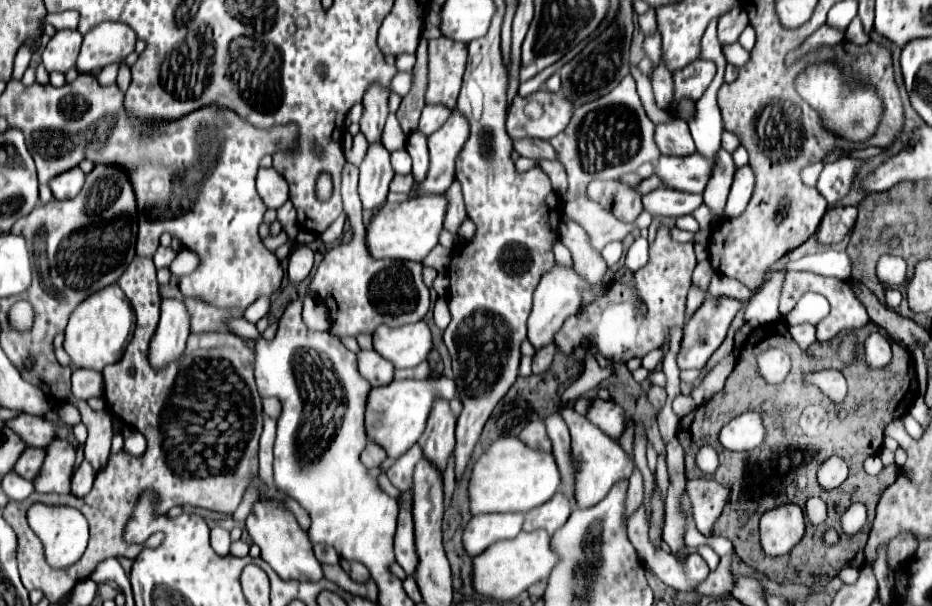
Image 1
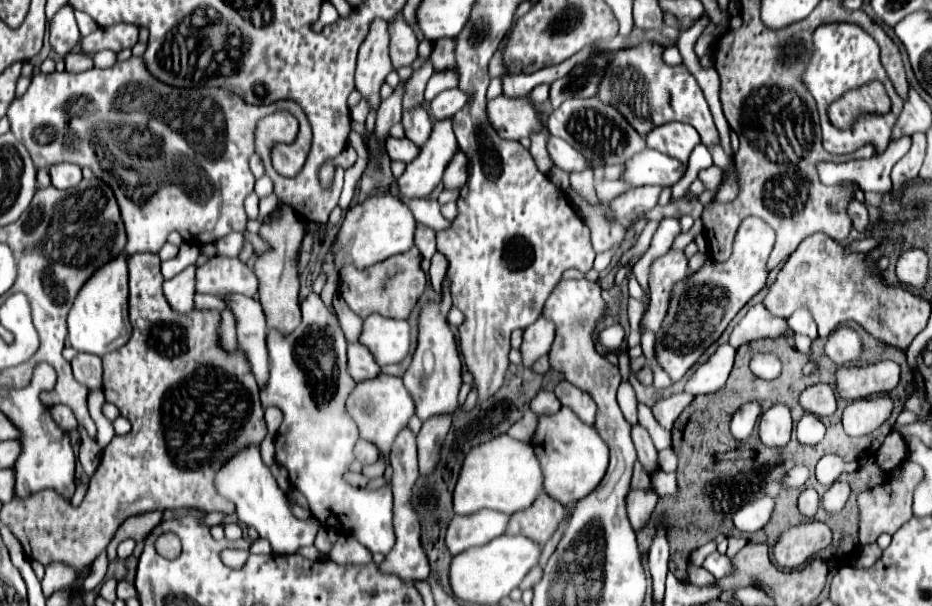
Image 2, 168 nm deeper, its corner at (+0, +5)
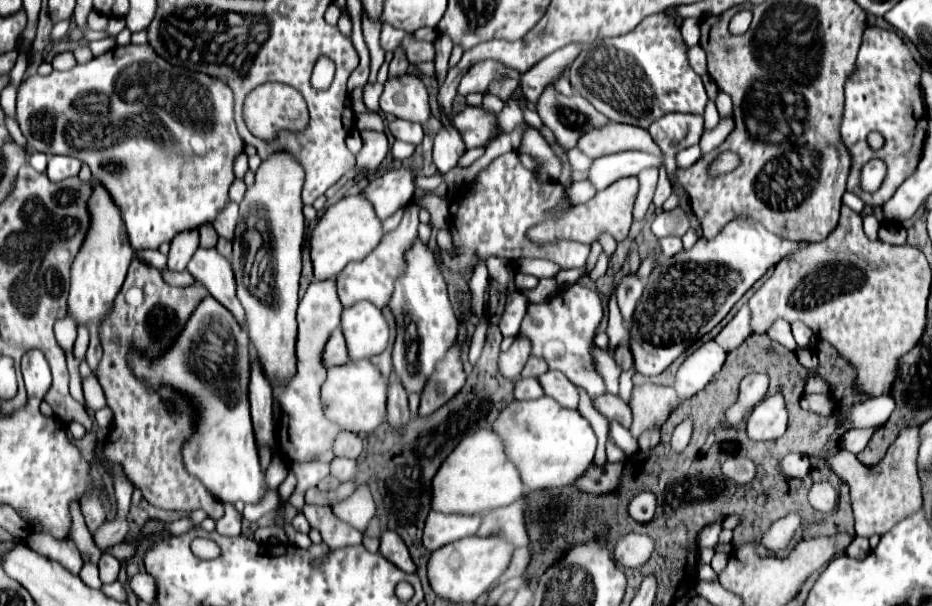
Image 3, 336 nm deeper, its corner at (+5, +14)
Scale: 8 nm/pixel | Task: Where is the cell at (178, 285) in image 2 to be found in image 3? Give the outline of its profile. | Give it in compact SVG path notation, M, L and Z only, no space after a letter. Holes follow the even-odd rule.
M195 228L193 232L179 232L173 240L171 240L171 250L169 250L169 268L171 270L185 270L189 258L195 254L195 250L199 248L199 230Z

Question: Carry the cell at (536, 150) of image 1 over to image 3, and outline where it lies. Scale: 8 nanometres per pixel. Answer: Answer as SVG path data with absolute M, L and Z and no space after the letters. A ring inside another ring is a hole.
M609 122L605 124L605 128L595 128L593 132L585 132L579 138L577 146L589 158L599 158L625 150L641 150L641 152L653 152L653 156L661 156L661 150L657 150L657 144L649 136L649 130L617 122Z

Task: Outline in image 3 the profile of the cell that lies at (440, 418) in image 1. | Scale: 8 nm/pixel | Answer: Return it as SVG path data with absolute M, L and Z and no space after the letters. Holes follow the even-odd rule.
M417 236L417 240L413 240L413 248L409 248L409 252L405 252L405 272L401 278L397 278L397 284L393 288L393 296L389 300L389 308L395 316L397 322L397 338L395 338L395 346L393 346L393 366L395 366L395 374L399 376L399 380L403 382L407 392L417 392L421 394L425 382L429 380L429 376L435 370L435 364L445 356L447 348L451 348L451 344L457 338L457 316L453 312L453 306L449 302L447 296L447 286L443 282L441 276L441 266L437 264L437 256L431 252L431 248L427 244L421 242L421 238ZM413 324L417 334L407 334L407 326Z

